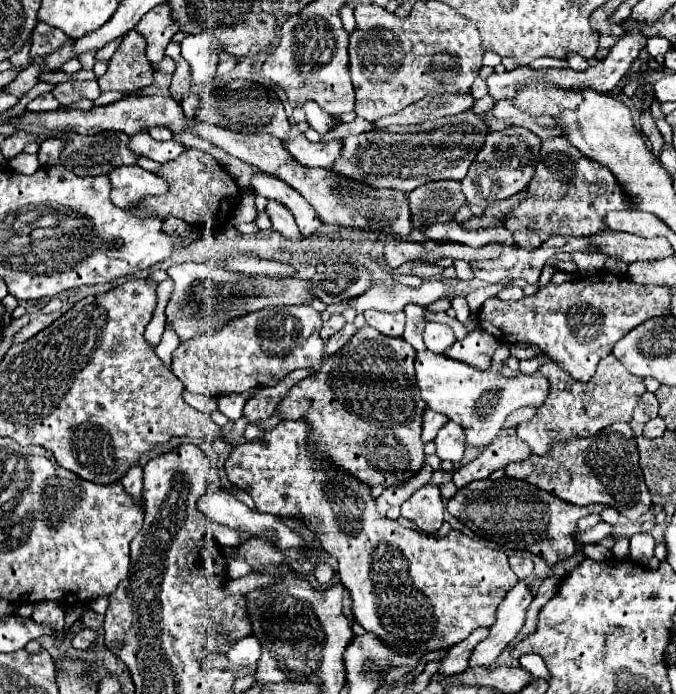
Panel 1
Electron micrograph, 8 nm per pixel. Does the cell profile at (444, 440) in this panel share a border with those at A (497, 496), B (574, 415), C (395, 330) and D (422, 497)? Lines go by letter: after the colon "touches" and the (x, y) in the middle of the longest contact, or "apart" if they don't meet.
A: apart
B: apart
C: apart
D: apart

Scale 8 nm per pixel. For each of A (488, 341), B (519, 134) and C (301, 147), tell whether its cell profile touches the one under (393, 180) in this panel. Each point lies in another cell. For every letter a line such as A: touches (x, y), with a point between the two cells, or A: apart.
A: apart
B: touches (476, 155)
C: touches (338, 156)

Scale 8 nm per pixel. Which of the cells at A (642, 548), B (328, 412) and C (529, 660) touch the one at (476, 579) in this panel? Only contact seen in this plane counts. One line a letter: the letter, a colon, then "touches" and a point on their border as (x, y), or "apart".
A: apart
B: touches (322, 455)
C: apart

